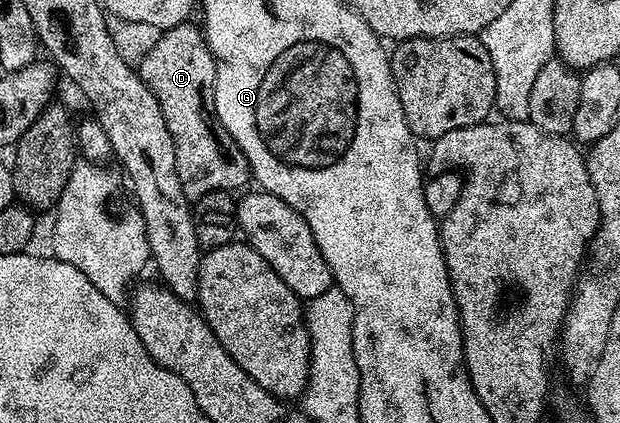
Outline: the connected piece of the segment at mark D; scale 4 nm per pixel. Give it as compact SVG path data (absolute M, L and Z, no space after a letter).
M186 21L175 28L164 30L160 40L148 49L144 59L137 64L137 73L161 105L161 113L169 125L175 146L175 169L181 177L181 185L188 200L194 201L210 191L245 186L251 179L251 166L245 153L241 153L237 141L233 141L221 121L215 118L215 58L211 56L202 30L192 23Z

